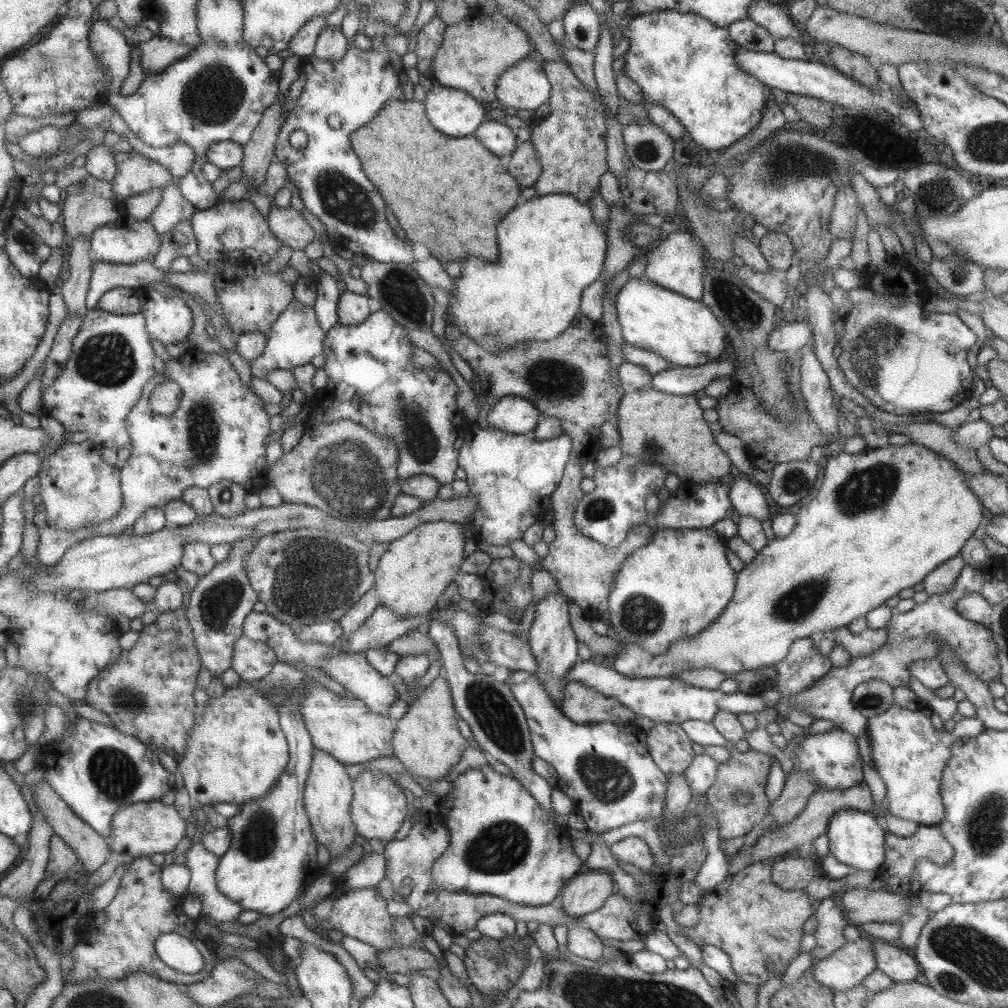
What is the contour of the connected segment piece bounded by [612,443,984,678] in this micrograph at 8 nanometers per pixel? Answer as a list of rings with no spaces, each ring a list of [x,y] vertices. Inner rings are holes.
[[[912,443],[902,446],[888,445],[880,448],[866,447],[858,454],[847,454],[843,451],[838,456],[822,461],[821,469],[824,472],[819,491],[813,499],[807,501],[807,505],[800,508],[796,515],[793,530],[784,538],[775,537],[773,540],[769,540],[765,544],[765,548],[756,552],[755,558],[742,567],[737,574],[732,597],[712,623],[688,639],[673,641],[662,653],[656,655],[643,650],[639,644],[620,641],[621,646],[613,660],[612,667],[619,674],[631,678],[651,678],[652,676],[671,678],[678,676],[686,668],[712,668],[726,674],[726,676],[733,676],[736,672],[753,671],[761,666],[781,662],[794,640],[809,637],[818,638],[827,630],[836,630],[847,626],[851,620],[865,616],[872,608],[882,605],[887,598],[899,594],[903,588],[911,588],[913,584],[921,583],[922,578],[927,576],[929,571],[943,564],[945,560],[959,554],[961,546],[971,538],[973,531],[979,526],[979,522],[983,518],[981,510],[984,506],[978,496],[975,496],[973,491],[965,485],[965,474],[959,471],[950,460],[922,445]]]

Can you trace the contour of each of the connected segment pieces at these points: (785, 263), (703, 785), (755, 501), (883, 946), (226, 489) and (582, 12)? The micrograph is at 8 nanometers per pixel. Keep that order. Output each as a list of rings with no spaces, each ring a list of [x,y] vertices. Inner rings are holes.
[[[766,233],[758,240],[757,246],[770,268],[783,273],[791,266],[794,250],[786,234]]]
[[[705,752],[694,755],[683,774],[692,794],[702,800],[704,792],[716,781],[716,762]]]
[[[743,478],[728,479],[728,483],[728,497],[734,510],[741,515],[752,516],[759,522],[770,519],[761,486]]]
[[[881,940],[871,941],[875,951],[875,966],[885,973],[892,981],[904,983],[913,981],[919,966],[917,962],[903,952],[897,944]]]
[[[219,480],[206,489],[212,504],[212,510],[223,518],[235,518],[246,508],[246,491],[229,480]]]
[[[589,3],[573,4],[562,16],[564,38],[569,44],[595,54],[600,35],[600,14]]]

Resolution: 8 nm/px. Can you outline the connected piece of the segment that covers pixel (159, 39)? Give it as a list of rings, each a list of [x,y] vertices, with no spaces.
[[[159,34],[145,42],[141,41],[137,46],[140,50],[139,64],[144,74],[163,71],[169,64],[194,49],[191,45],[173,42]]]

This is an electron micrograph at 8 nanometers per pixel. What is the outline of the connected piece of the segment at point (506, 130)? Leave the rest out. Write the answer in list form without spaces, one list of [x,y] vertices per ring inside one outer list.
[[[493,119],[482,121],[473,136],[497,156],[511,154],[516,149],[514,132],[505,123]]]

